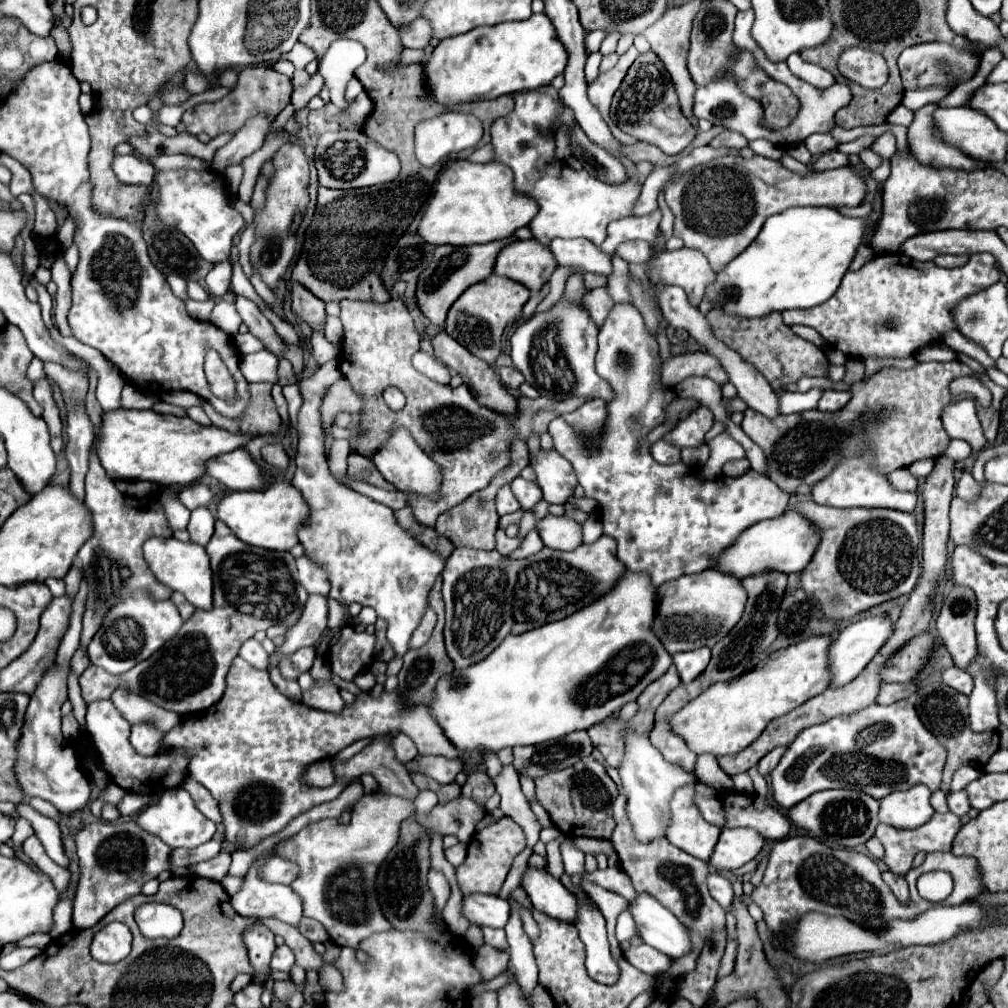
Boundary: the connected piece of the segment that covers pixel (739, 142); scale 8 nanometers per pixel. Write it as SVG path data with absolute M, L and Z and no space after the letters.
M723 131L709 145L711 147L739 147L739 149L743 149L743 147L747 147L747 143L749 141L743 135L735 133L735 131Z

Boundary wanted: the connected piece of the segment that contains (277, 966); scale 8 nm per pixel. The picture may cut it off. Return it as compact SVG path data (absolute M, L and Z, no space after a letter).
M281 945L273 951L273 957L271 957L271 969L273 971L287 971L289 973L293 963L295 963L293 951L287 945Z

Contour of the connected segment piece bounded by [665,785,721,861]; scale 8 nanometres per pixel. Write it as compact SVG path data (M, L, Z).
M687 785L675 791L671 799L673 821L665 837L681 851L697 859L709 861L719 841L721 827L711 825L701 817L697 805L693 803L693 795L695 795L695 785Z

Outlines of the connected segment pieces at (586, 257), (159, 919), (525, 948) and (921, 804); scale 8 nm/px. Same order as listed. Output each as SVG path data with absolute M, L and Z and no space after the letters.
M553 239L551 251L559 265L573 265L583 271L611 275L611 261L587 239Z
M147 903L135 911L135 921L147 939L175 937L183 929L183 917L179 909L165 903Z
M511 909L511 917L505 927L507 941L509 941L509 955L511 955L511 967L515 969L517 981L525 993L525 999L529 1001L533 987L537 985L537 965L533 957L533 945L523 931L521 913L517 909Z
M915 785L901 793L891 793L881 801L879 819L895 829L915 829L933 815L929 805L929 787Z

